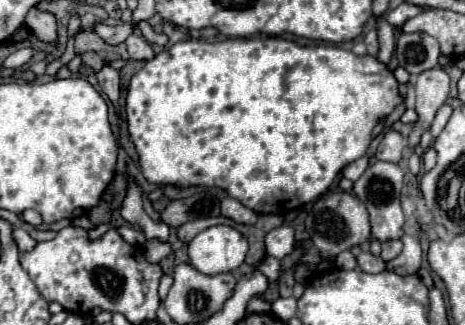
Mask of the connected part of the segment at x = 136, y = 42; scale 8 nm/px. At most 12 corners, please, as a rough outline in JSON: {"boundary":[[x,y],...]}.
{"boundary":[[137,34],[125,40],[131,60],[155,56],[149,42]]}

